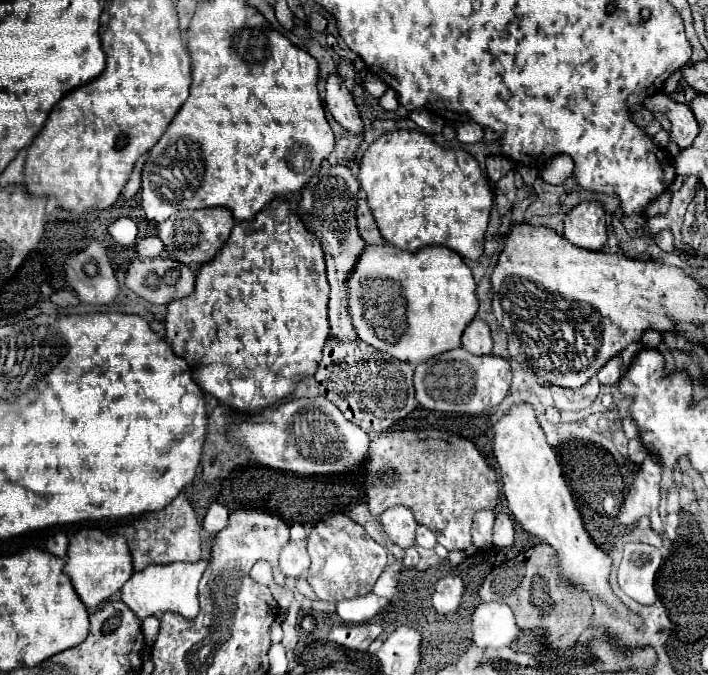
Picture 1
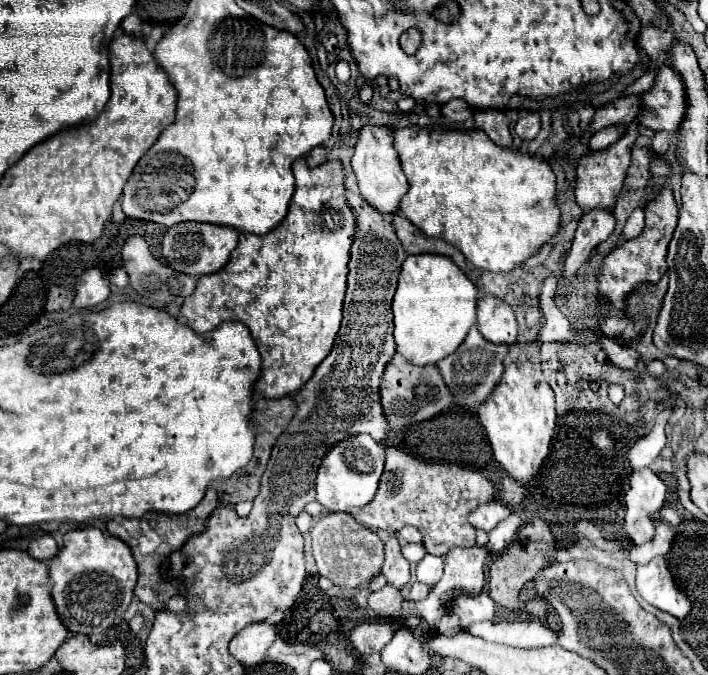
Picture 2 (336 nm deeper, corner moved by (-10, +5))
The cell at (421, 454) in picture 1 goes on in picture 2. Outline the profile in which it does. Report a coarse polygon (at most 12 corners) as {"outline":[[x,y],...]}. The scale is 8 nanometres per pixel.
{"outline":[[386,448],[366,528],[420,530],[444,556],[474,546],[468,514],[494,498],[478,470]]}

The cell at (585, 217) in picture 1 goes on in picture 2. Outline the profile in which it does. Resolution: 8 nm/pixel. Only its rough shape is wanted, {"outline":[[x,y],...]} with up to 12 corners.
{"outline":[[638,119],[612,146],[578,162],[582,212],[612,210],[622,190]]}

